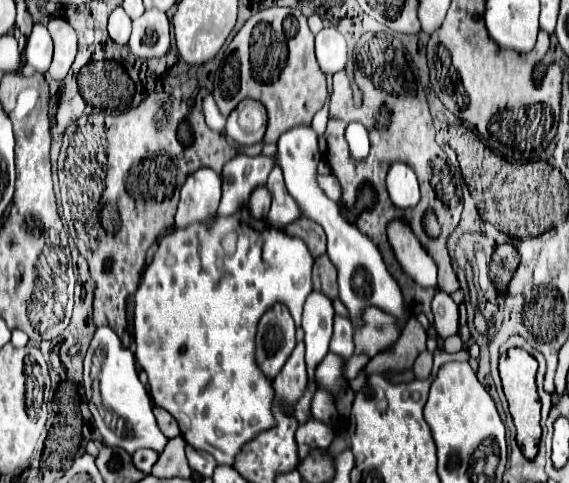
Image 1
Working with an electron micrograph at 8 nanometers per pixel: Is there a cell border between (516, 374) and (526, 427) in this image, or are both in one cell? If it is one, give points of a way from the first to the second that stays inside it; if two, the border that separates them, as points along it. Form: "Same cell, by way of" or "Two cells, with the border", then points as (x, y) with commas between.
Same cell, by way of (527, 401)

